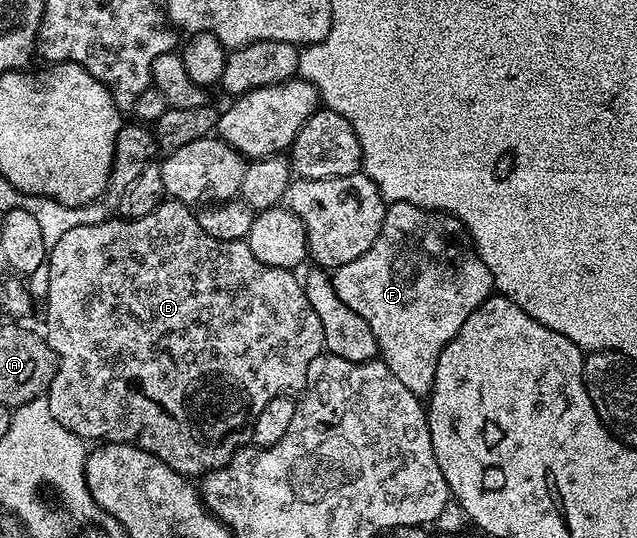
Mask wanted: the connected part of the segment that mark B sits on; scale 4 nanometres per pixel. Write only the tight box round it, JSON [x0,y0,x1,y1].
[44,199,324,479]

